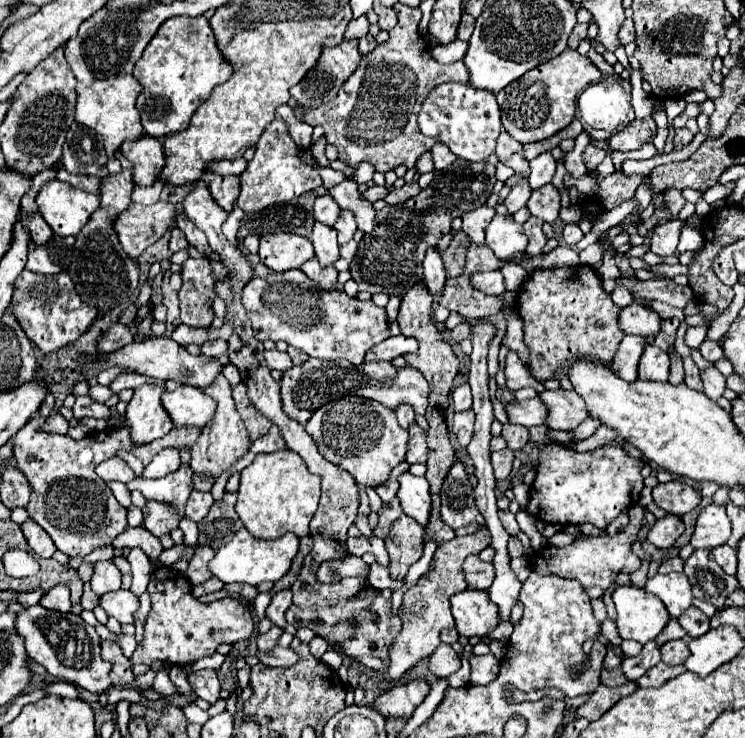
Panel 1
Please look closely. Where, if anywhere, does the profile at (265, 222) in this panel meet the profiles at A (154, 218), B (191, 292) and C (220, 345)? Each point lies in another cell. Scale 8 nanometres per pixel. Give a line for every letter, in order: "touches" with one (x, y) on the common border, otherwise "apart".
A: apart
B: apart
C: apart

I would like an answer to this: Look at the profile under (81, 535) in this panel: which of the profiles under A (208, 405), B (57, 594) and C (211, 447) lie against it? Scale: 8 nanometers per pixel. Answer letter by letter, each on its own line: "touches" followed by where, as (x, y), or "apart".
A: touches (188, 425)
B: apart
C: touches (197, 440)

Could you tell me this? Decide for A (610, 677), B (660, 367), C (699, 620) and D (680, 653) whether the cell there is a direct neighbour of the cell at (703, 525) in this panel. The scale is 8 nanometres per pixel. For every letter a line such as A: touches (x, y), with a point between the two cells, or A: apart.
A: apart
B: apart
C: apart
D: apart

